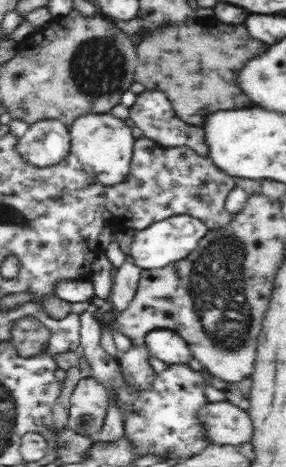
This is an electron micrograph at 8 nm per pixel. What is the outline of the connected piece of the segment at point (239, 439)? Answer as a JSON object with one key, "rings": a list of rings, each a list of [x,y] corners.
{"rings":[[[223,399],[221,402],[204,402],[195,409],[199,425],[203,427],[203,436],[210,444],[233,445],[250,441],[251,421],[247,410],[242,410]]]}

